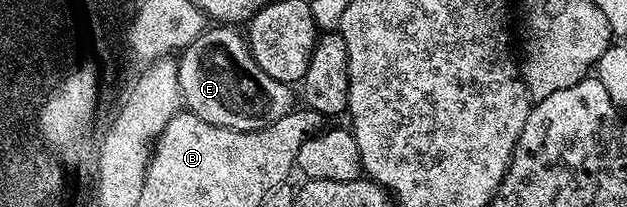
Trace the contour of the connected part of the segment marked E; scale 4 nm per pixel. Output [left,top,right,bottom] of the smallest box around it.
[176,25,294,131]

